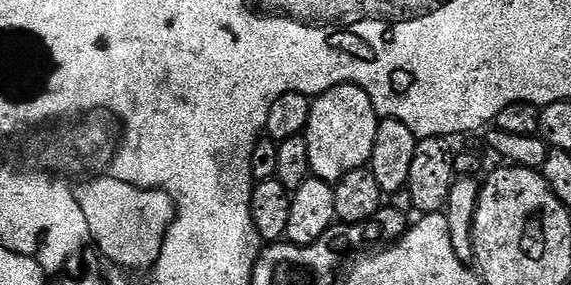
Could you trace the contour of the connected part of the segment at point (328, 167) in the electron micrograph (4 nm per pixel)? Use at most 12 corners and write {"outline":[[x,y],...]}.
{"outline":[[353,83],[311,102],[311,172],[337,184],[375,149],[379,116]]}

